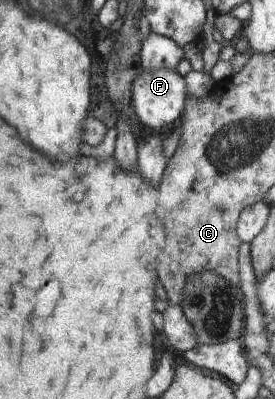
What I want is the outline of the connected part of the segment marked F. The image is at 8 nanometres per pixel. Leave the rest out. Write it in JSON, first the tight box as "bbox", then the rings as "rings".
{"bbox":[131,32,187,131],"rings":[[[151,32],[144,41],[140,42],[139,61],[142,71],[133,81],[131,105],[141,126],[151,131],[161,131],[181,118],[187,105],[187,85],[184,77],[176,71],[185,53],[182,47],[159,33]]]}

